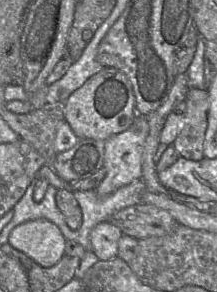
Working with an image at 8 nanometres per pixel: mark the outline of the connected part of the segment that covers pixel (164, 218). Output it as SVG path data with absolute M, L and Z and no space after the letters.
M145 203L123 208L107 221L118 227L124 235L137 240L167 235L178 224L168 211Z

